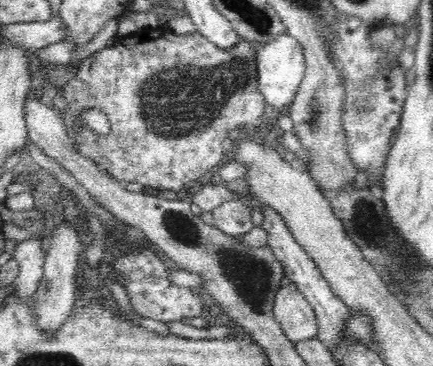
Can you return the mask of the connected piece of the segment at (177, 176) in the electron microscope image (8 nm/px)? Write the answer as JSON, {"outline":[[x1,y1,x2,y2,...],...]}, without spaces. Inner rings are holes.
{"outline":[[158,26,153,29,138,29,132,35,119,38,111,47,104,47,102,50,92,53,82,61,77,75,62,89,64,91,64,98,69,106,68,121,70,132,74,137,79,152,90,158,90,160,98,163,101,170,108,172,108,175,126,183,138,182,144,187,152,186,152,188,157,188,158,190,173,190,176,193,184,188,186,182,192,182,192,180,195,180,200,183,217,168,218,162,222,160,222,156,225,154,224,144,226,143,228,130,242,126,242,134,245,136,246,132,247,134,250,134,252,131,256,132,256,130,260,130,260,126,262,126,262,121,265,118,263,117,264,108,267,104,258,87,256,46,257,43,255,41,248,41,247,39,240,38,233,47,230,47,229,49,220,49,220,47,214,45,214,43,205,40,198,31,182,36,176,35,163,27],[85,108,98,109,106,114,110,121,110,134,108,134,108,136,98,136,91,132,87,126,81,124,79,114,81,113,81,110]]}

